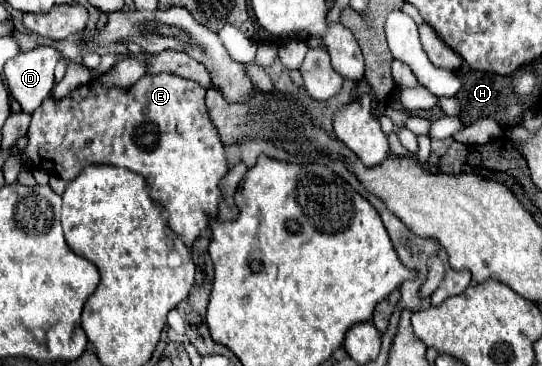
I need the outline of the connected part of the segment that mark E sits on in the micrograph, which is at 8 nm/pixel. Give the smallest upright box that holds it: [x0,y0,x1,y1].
[26,73,230,247]

